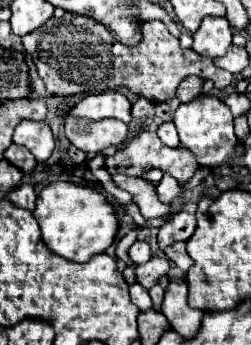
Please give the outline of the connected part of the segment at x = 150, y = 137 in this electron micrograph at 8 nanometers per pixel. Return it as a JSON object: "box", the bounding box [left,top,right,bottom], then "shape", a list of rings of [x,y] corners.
{"box":[105,131,199,185],"shape":[[[151,131],[139,133],[123,149],[119,149],[115,155],[107,157],[105,167],[109,173],[125,173],[125,175],[141,175],[147,169],[161,169],[163,173],[169,173],[171,177],[175,177],[181,185],[187,183],[193,177],[193,173],[199,169],[193,153],[189,153],[189,149],[181,149],[181,147],[169,149],[167,145],[161,143],[157,133],[151,133]]]}

